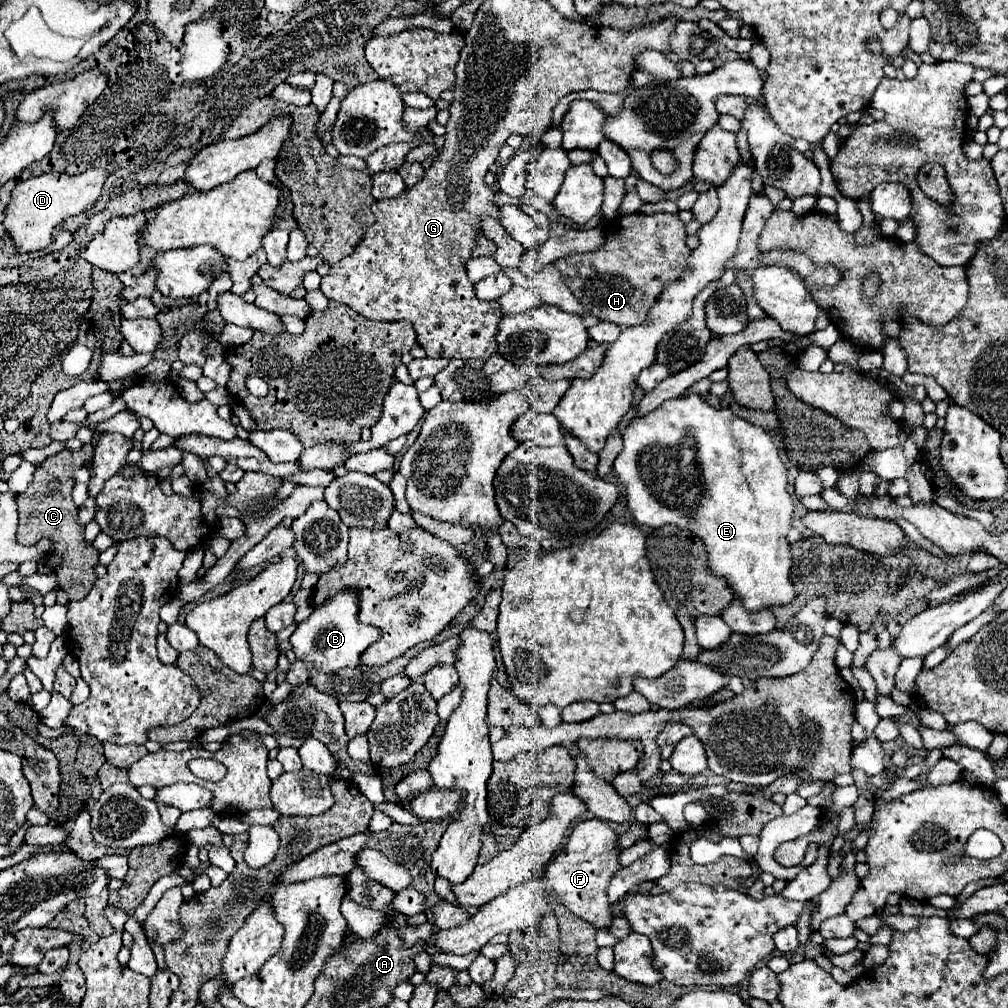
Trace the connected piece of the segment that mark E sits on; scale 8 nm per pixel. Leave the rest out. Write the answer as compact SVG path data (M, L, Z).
M701 396L673 398L673 400L663 402L657 410L649 412L647 416L633 418L629 422L629 426L623 432L623 452L617 456L617 460L613 464L613 472L615 472L615 476L619 478L619 482L627 490L627 508L635 516L635 522L639 526L649 526L649 528L677 526L677 528L685 528L685 530L693 532L705 546L705 552L709 556L707 558L707 566L709 566L711 574L721 578L721 580L725 580L725 584L733 590L733 594L743 602L743 606L749 612L757 612L761 608L789 604L795 598L795 586L791 582L791 566L793 566L791 544L787 542L787 532L791 528L791 516L793 516L795 504L793 504L793 498L787 492L787 468L783 466L781 458L777 456L777 450L775 450L775 444L771 442L771 436L763 428L759 428L759 426L755 426L755 424L751 424L751 422L731 414L725 408L721 408L721 410L711 408L707 402L701 400Z

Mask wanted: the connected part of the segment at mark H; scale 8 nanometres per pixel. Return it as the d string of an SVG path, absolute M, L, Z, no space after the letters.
M629 214L619 216L617 224L611 222L611 230L607 232L607 242L597 252L575 254L569 258L557 260L557 270L563 274L567 286L575 296L585 296L585 290L591 288L591 306L583 306L589 316L595 316L601 322L611 322L621 328L639 326L649 318L649 308L659 300L663 288L673 280L679 280L683 270L687 268L687 258L691 250L685 246L685 224L677 214Z

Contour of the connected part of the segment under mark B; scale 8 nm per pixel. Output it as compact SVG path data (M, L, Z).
M339 592L329 604L315 608L313 614L297 626L289 642L299 660L311 664L317 672L335 674L341 668L357 668L361 652L377 642L379 636L377 628L365 626L357 620L357 596L353 596L353 592Z

